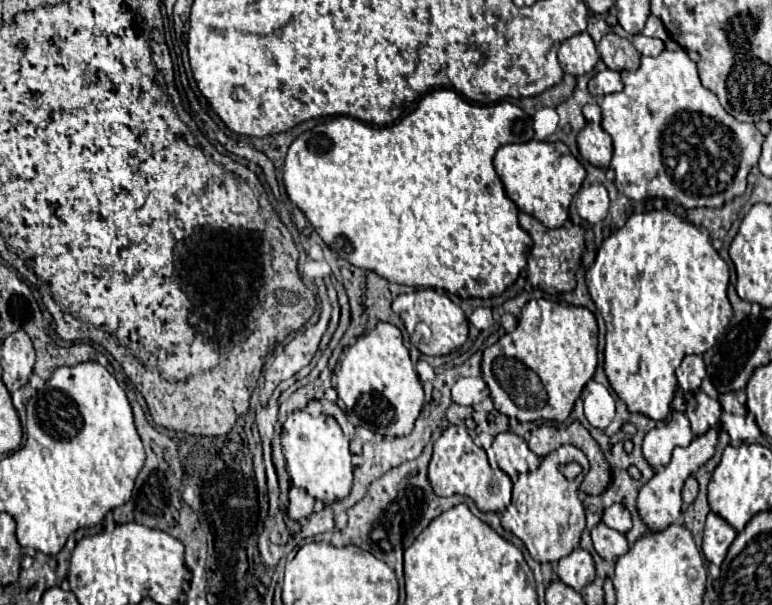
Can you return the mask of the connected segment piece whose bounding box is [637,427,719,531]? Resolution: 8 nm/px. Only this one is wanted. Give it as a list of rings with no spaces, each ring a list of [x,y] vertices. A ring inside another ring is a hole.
[[[711,427],[711,431],[707,431],[707,435],[695,437],[689,447],[675,447],[669,465],[665,465],[661,471],[657,471],[653,475],[653,479],[641,487],[637,507],[639,507],[639,515],[641,515],[643,523],[651,531],[661,531],[661,529],[665,529],[667,525],[673,523],[673,513],[679,513],[681,505],[683,505],[683,501],[681,501],[683,483],[687,481],[687,477],[693,471],[697,471],[701,465],[705,465],[709,461],[709,457],[713,457],[717,437],[719,437],[719,427]]]

